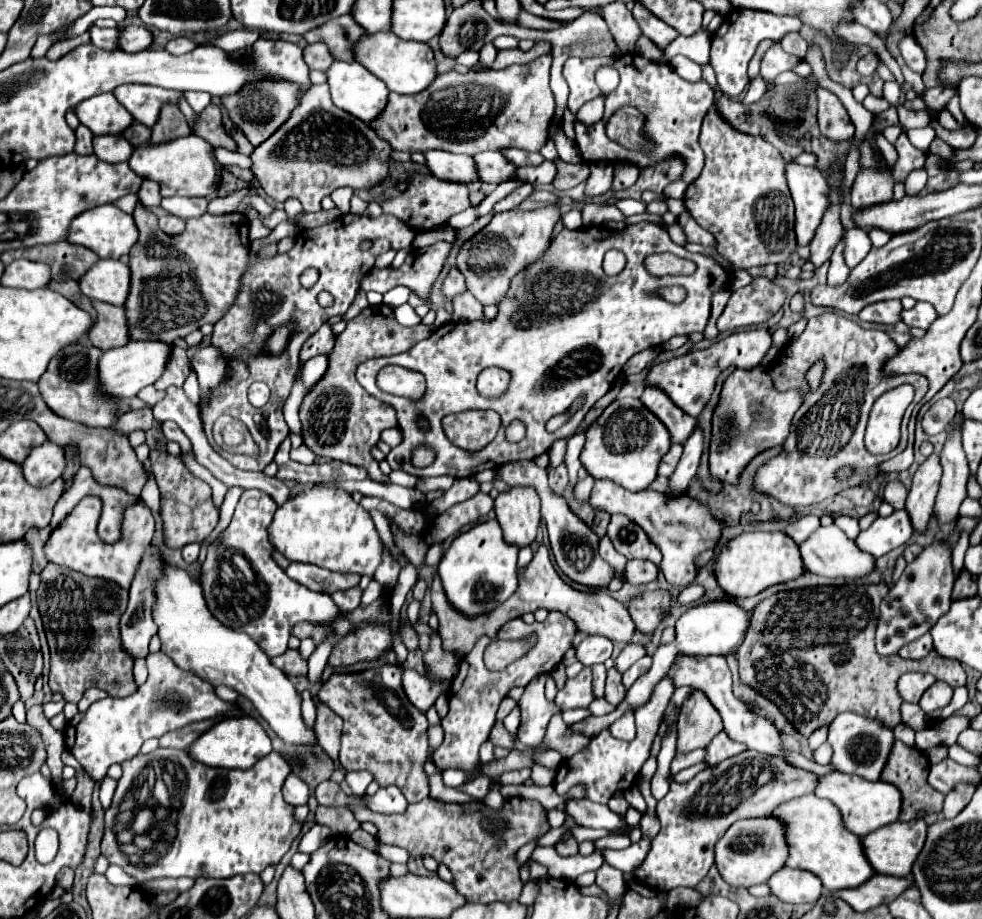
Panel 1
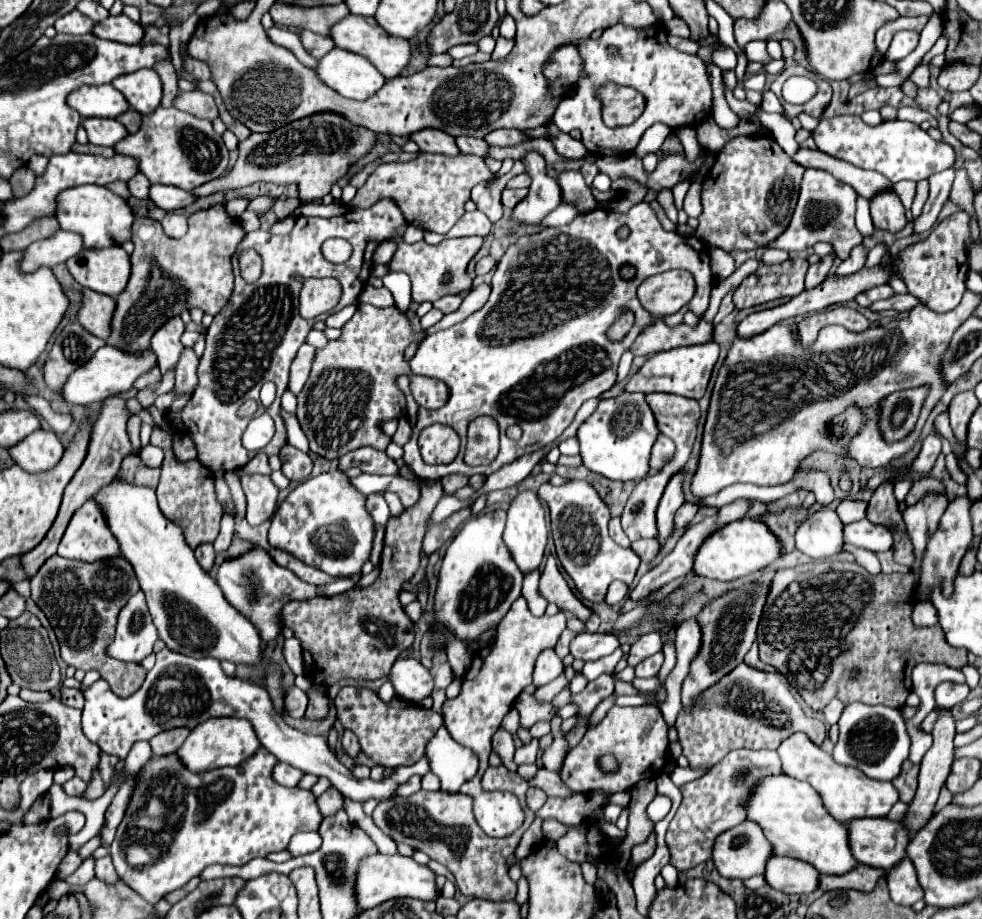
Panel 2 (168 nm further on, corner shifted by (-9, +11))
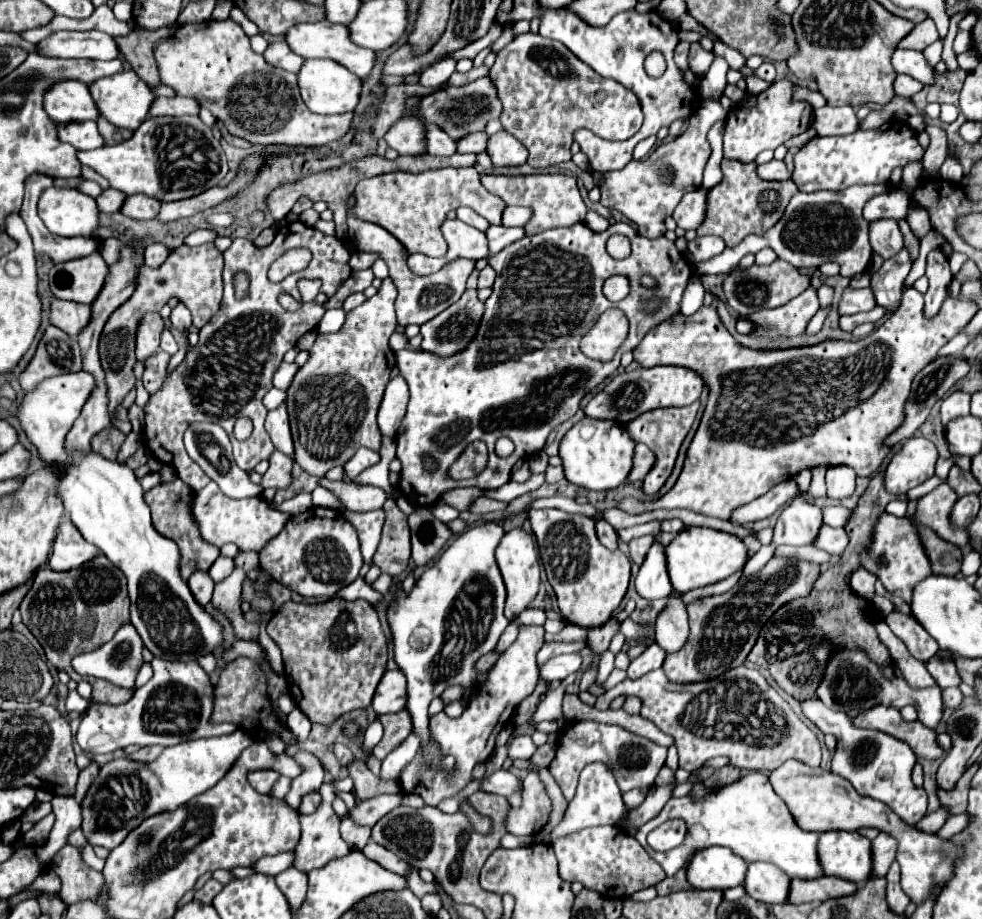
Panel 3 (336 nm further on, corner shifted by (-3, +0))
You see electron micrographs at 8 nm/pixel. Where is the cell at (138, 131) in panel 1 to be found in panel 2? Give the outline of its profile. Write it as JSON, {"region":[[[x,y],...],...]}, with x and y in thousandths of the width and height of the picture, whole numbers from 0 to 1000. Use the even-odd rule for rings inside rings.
{"region":[[[130,119],[130,121],[126,121],[124,125],[118,127],[118,132],[122,132],[122,134],[128,138],[130,145],[143,140],[143,129],[145,129],[143,123],[138,123],[138,121],[134,121],[134,119]]]}

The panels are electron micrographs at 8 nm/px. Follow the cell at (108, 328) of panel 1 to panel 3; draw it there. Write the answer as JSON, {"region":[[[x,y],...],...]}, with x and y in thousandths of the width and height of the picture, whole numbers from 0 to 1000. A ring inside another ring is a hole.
{"region":[[[55,326],[53,329],[53,342],[51,350],[77,368],[86,357],[88,350],[92,350],[92,333],[79,331],[79,329],[67,329],[67,326]]]}

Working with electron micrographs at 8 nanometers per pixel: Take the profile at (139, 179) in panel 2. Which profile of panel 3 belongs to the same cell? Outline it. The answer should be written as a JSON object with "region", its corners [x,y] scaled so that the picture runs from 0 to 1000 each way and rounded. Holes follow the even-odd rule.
{"region":[[[116,205],[106,207],[104,213],[98,215],[102,231],[120,231],[124,226],[126,218],[128,218],[128,211],[124,211],[124,207],[116,207]]]}

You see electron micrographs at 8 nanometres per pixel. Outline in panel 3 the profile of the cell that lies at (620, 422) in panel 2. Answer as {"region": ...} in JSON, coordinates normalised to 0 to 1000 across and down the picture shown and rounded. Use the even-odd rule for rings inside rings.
{"region":[[[593,455],[589,461],[585,461],[578,468],[578,472],[574,474],[574,479],[570,483],[570,498],[572,498],[576,522],[591,529],[591,531],[597,531],[597,533],[623,533],[623,531],[629,531],[631,527],[637,524],[637,520],[644,511],[646,485],[648,485],[648,481],[642,477],[640,468],[633,461],[629,461],[629,459],[619,461],[619,457]]]}

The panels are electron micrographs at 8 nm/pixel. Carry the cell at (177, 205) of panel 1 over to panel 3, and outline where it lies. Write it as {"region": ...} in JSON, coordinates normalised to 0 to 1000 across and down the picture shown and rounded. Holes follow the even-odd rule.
{"region":[[[136,211],[128,215],[122,231],[136,239],[157,239],[163,226],[165,226],[165,220],[161,220],[159,215],[149,215],[149,211]]]}

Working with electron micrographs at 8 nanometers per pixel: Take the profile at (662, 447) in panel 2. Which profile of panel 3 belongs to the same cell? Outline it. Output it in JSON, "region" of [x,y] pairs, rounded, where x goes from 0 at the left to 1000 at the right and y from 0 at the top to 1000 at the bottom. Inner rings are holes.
{"region":[[[650,483],[648,485],[648,494],[646,494],[646,509],[640,518],[642,524],[648,524],[648,522],[656,522],[656,518],[660,516],[660,511],[666,507],[666,492],[660,487],[660,485],[654,485]]]}

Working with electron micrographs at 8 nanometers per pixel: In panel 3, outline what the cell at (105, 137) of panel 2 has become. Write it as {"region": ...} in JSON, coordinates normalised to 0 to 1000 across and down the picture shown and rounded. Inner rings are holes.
{"region":[[[98,133],[59,135],[59,148],[63,155],[73,157],[77,163],[98,163],[106,159],[106,150],[100,144]]]}

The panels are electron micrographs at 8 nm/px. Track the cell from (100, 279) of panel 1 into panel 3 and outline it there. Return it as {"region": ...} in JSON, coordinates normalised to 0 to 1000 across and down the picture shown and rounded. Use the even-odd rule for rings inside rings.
{"region":[[[96,274],[88,281],[55,287],[51,294],[51,313],[61,326],[94,331],[108,307],[108,296],[112,296],[110,287],[102,274]]]}

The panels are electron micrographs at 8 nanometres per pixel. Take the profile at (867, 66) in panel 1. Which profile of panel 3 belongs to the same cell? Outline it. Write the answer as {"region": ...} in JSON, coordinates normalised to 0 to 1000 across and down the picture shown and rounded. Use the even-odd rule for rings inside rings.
{"region":[[[941,22],[931,28],[931,33],[914,46],[914,52],[929,52],[929,54],[941,54],[945,48],[953,46],[957,39],[953,39],[953,28],[949,22]]]}

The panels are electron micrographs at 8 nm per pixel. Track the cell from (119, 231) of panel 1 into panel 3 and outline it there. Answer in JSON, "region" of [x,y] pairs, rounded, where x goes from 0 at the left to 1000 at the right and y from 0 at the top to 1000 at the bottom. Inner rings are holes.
{"region":[[[49,205],[39,220],[39,235],[59,257],[98,257],[102,229],[98,218],[71,205]]]}

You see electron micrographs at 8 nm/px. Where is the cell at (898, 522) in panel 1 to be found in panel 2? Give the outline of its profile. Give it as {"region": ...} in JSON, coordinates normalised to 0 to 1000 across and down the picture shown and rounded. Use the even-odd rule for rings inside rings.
{"region":[[[878,565],[872,569],[859,571],[859,589],[872,595],[896,602],[908,595],[908,580],[902,573],[888,571],[884,569],[884,565]]]}

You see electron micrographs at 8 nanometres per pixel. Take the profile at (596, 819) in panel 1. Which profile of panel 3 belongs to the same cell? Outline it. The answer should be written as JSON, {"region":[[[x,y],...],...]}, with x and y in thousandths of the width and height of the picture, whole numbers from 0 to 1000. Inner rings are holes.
{"region":[[[507,838],[503,840],[493,853],[491,857],[493,862],[501,862],[501,864],[509,864],[509,866],[521,866],[523,862],[532,864],[532,847],[525,847],[521,840],[517,838]]]}

